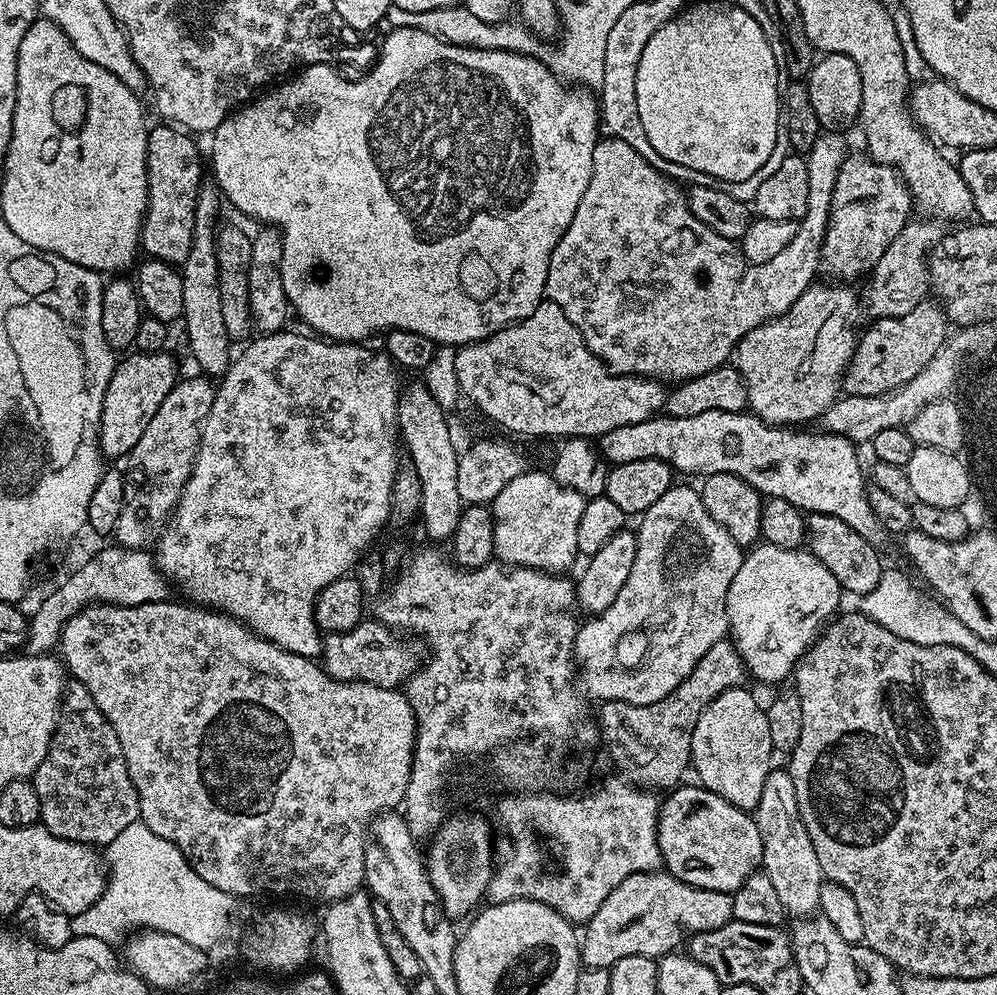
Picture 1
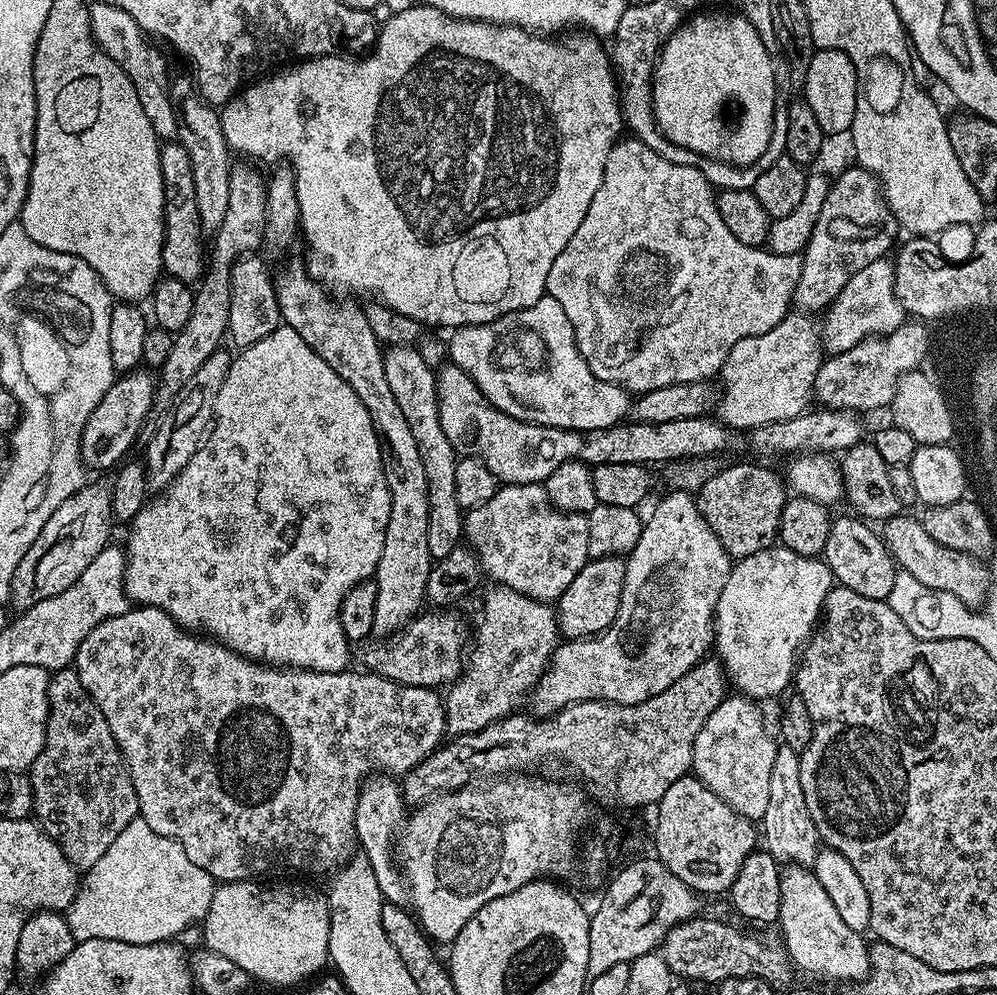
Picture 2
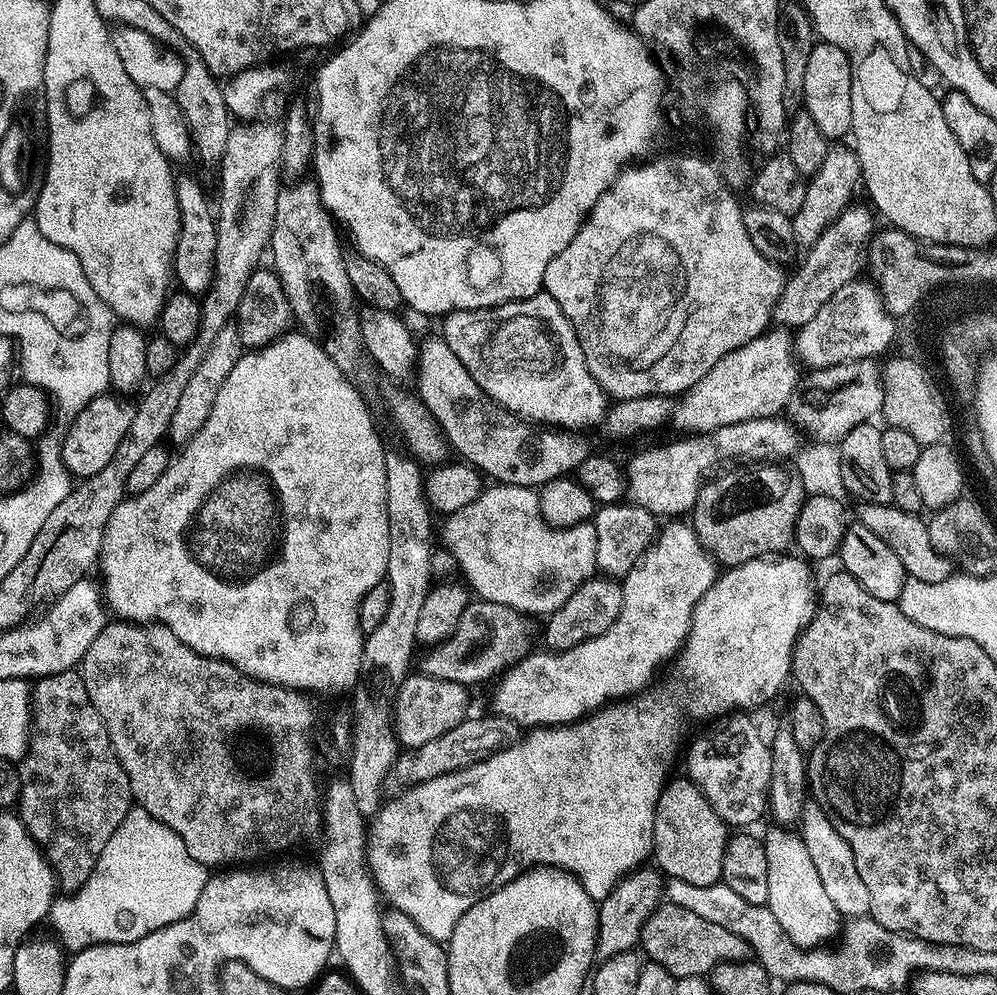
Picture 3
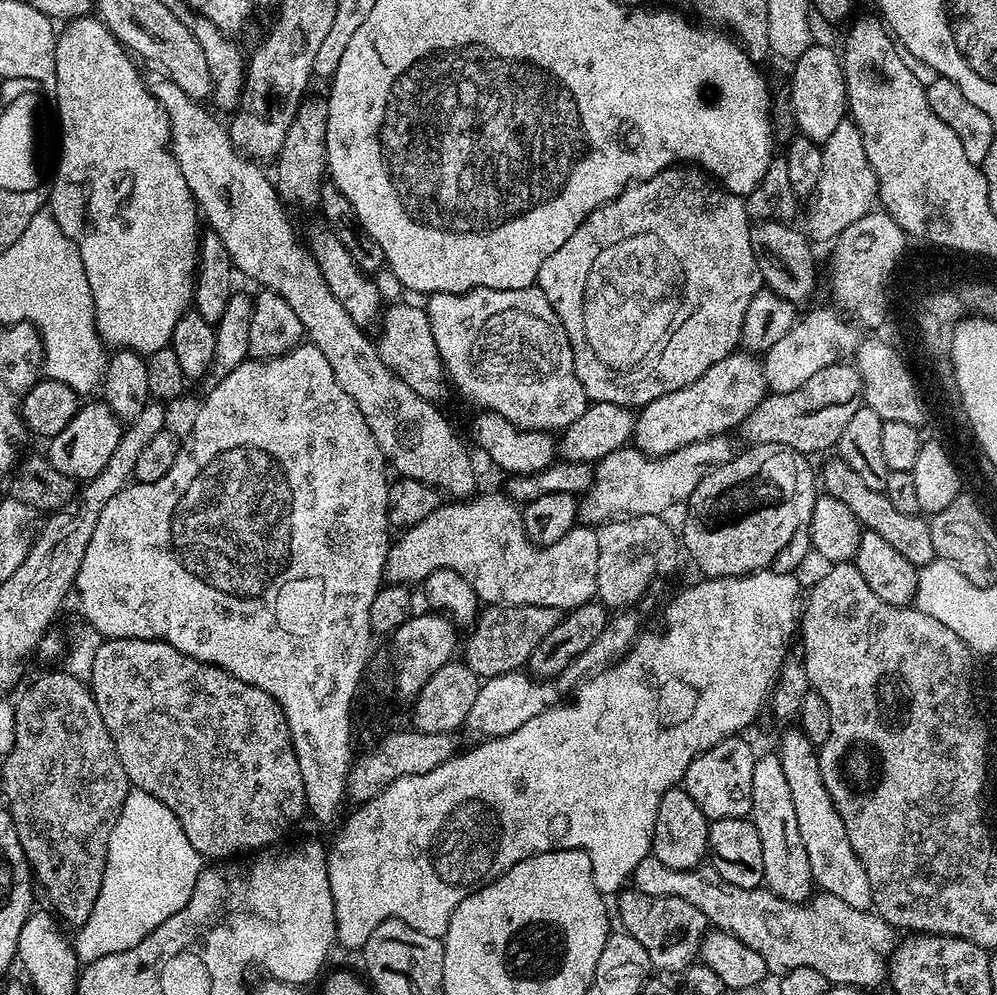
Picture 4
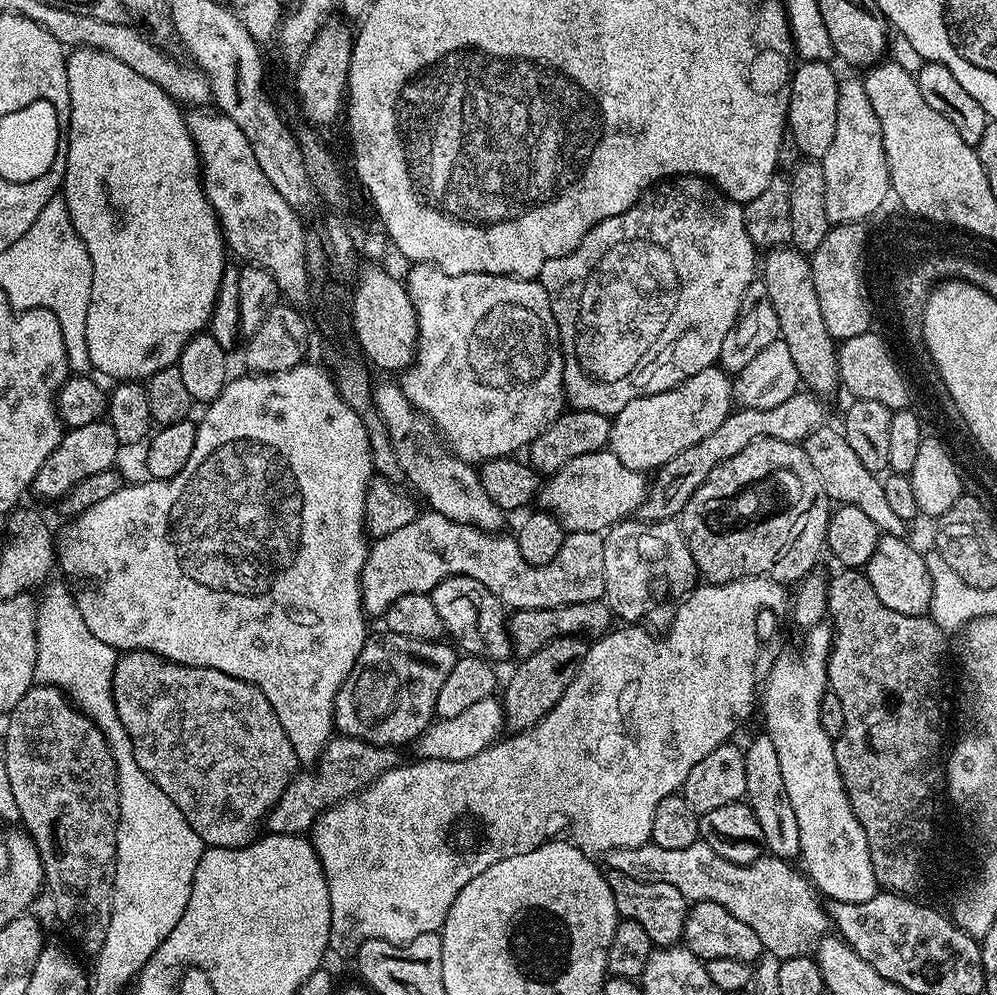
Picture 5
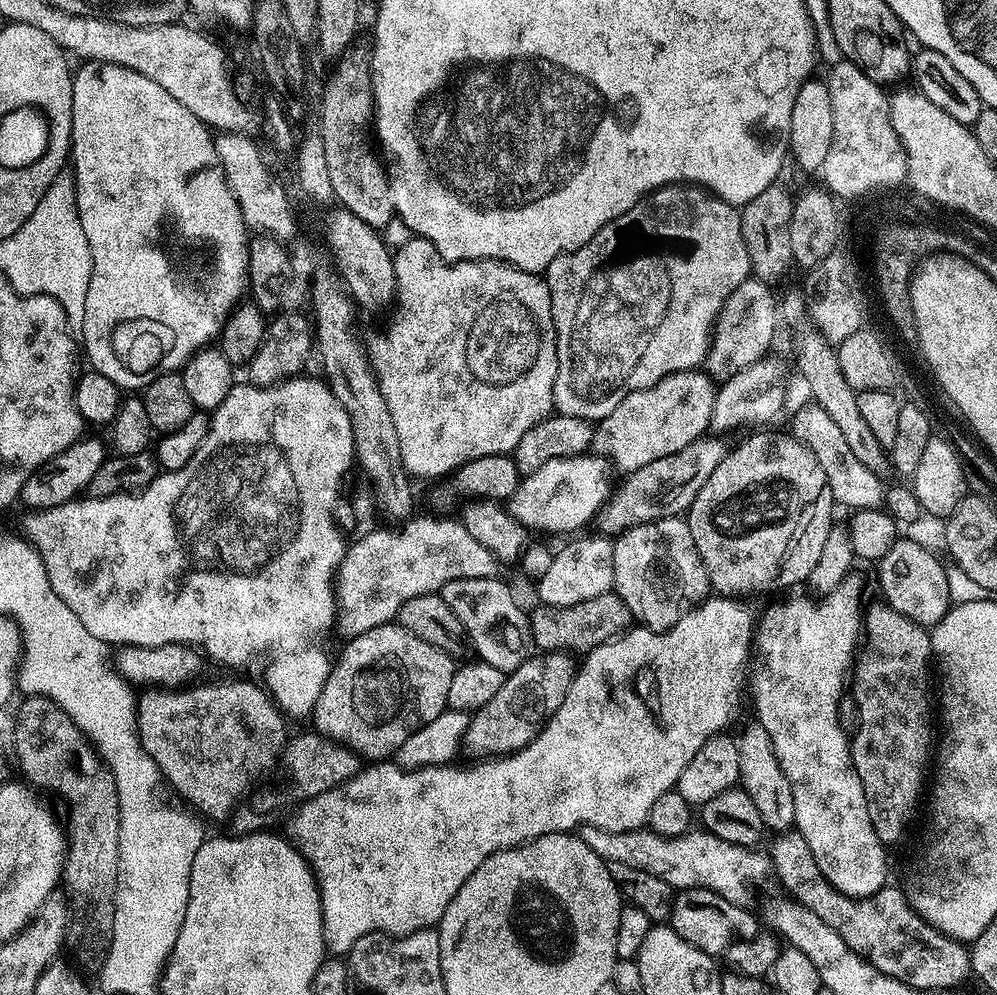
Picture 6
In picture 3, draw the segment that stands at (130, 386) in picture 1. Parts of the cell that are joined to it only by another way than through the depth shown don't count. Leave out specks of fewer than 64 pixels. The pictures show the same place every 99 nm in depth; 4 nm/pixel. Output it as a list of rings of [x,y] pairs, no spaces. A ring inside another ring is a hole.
[[[112,394],[96,396],[85,408],[79,409],[72,420],[72,425],[64,432],[64,441],[58,445],[60,460],[66,470],[76,478],[93,476],[114,458],[118,442],[126,438],[126,430],[132,421],[133,409],[123,404],[123,399]],[[116,399],[116,400],[115,400]]]

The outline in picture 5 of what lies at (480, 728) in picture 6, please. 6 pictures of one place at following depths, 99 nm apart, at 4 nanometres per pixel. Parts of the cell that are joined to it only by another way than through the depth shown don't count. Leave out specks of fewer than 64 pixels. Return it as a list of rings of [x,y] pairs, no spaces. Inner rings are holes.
[[[559,636],[551,640],[542,650],[523,657],[516,673],[508,680],[502,695],[502,707],[507,727],[513,733],[533,728],[547,712],[562,698],[566,686],[578,674],[582,658],[588,652],[589,641],[584,636]]]

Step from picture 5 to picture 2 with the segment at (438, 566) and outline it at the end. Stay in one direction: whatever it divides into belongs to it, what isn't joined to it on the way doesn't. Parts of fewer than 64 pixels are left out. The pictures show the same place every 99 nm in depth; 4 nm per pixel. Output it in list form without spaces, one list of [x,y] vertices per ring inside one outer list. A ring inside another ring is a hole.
[[[506,484],[497,487],[494,498],[490,498],[490,502],[486,502],[477,508],[467,509],[466,515],[463,517],[463,539],[467,541],[476,557],[480,559],[480,570],[485,577],[488,576],[501,588],[509,588],[518,594],[526,594],[535,600],[543,600],[545,602],[555,602],[566,590],[566,586],[570,586],[570,582],[574,582],[574,578],[578,574],[578,570],[582,570],[582,566],[587,564],[590,557],[588,555],[588,518],[583,512],[563,512],[558,510],[550,502],[550,498],[546,494],[543,484]]]

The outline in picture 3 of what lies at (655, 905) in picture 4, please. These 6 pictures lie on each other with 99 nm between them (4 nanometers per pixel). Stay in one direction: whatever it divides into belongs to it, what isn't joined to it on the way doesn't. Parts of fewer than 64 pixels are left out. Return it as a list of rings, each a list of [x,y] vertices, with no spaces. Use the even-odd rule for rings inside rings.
[[[667,902],[661,903],[649,914],[638,944],[651,963],[662,966],[675,977],[707,977],[716,964],[726,960],[746,960],[750,956],[748,943],[738,938],[738,934],[730,934],[726,926],[706,922],[706,918],[698,918],[698,914],[693,914],[691,910]]]

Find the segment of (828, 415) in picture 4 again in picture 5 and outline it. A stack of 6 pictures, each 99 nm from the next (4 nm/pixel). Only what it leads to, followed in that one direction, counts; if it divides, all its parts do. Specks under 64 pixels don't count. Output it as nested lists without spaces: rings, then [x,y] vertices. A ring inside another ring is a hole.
[[[797,390],[793,396],[786,398],[786,402],[778,402],[778,406],[770,406],[766,410],[758,408],[737,407],[714,430],[714,434],[706,434],[702,442],[694,442],[682,454],[670,458],[651,477],[648,486],[648,497],[642,502],[638,516],[641,521],[651,522],[654,520],[676,520],[680,512],[690,502],[694,490],[710,478],[713,470],[726,458],[734,458],[734,454],[746,450],[750,442],[758,442],[762,438],[774,438],[778,442],[790,442],[800,444],[814,430],[825,427],[824,404],[819,395],[808,390]]]

